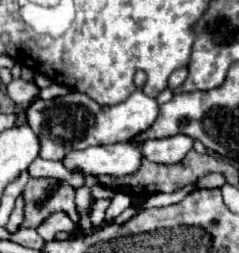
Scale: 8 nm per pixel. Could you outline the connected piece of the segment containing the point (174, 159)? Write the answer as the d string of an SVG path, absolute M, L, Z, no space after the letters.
M175 134L175 136L169 136L169 138L147 140L147 142L137 144L137 146L143 150L143 156L151 162L177 164L193 148L193 138L189 138L185 134Z

